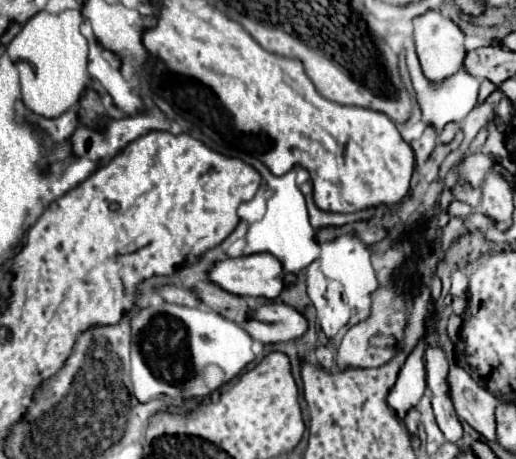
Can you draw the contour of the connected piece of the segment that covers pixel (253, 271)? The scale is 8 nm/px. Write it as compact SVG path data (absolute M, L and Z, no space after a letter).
M255 253L247 257L229 257L223 261L215 261L207 271L209 281L215 281L221 289L233 295L249 295L249 297L265 297L275 299L283 291L283 271L281 263L269 253Z

